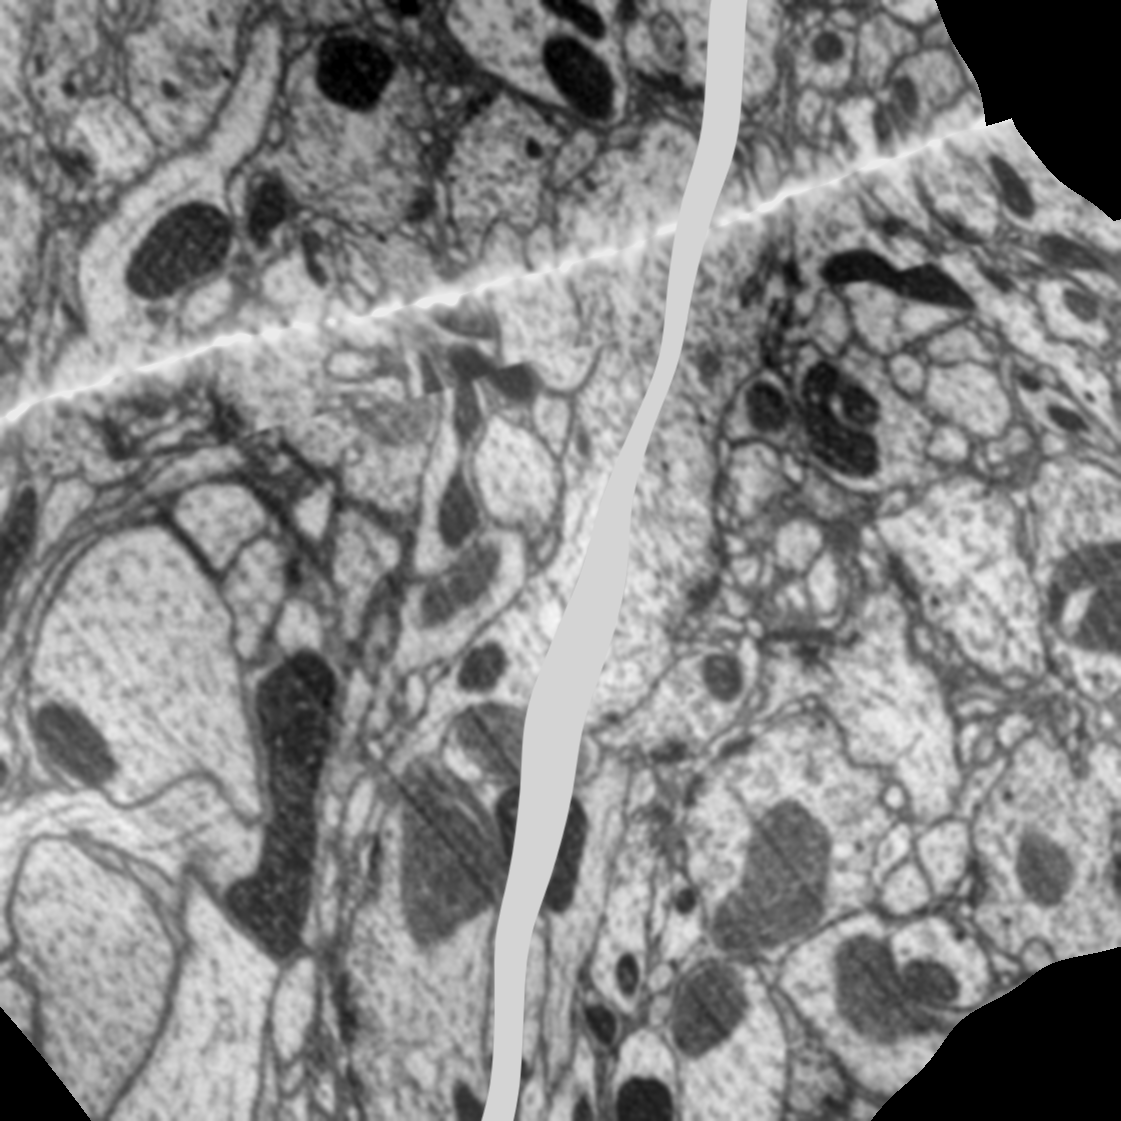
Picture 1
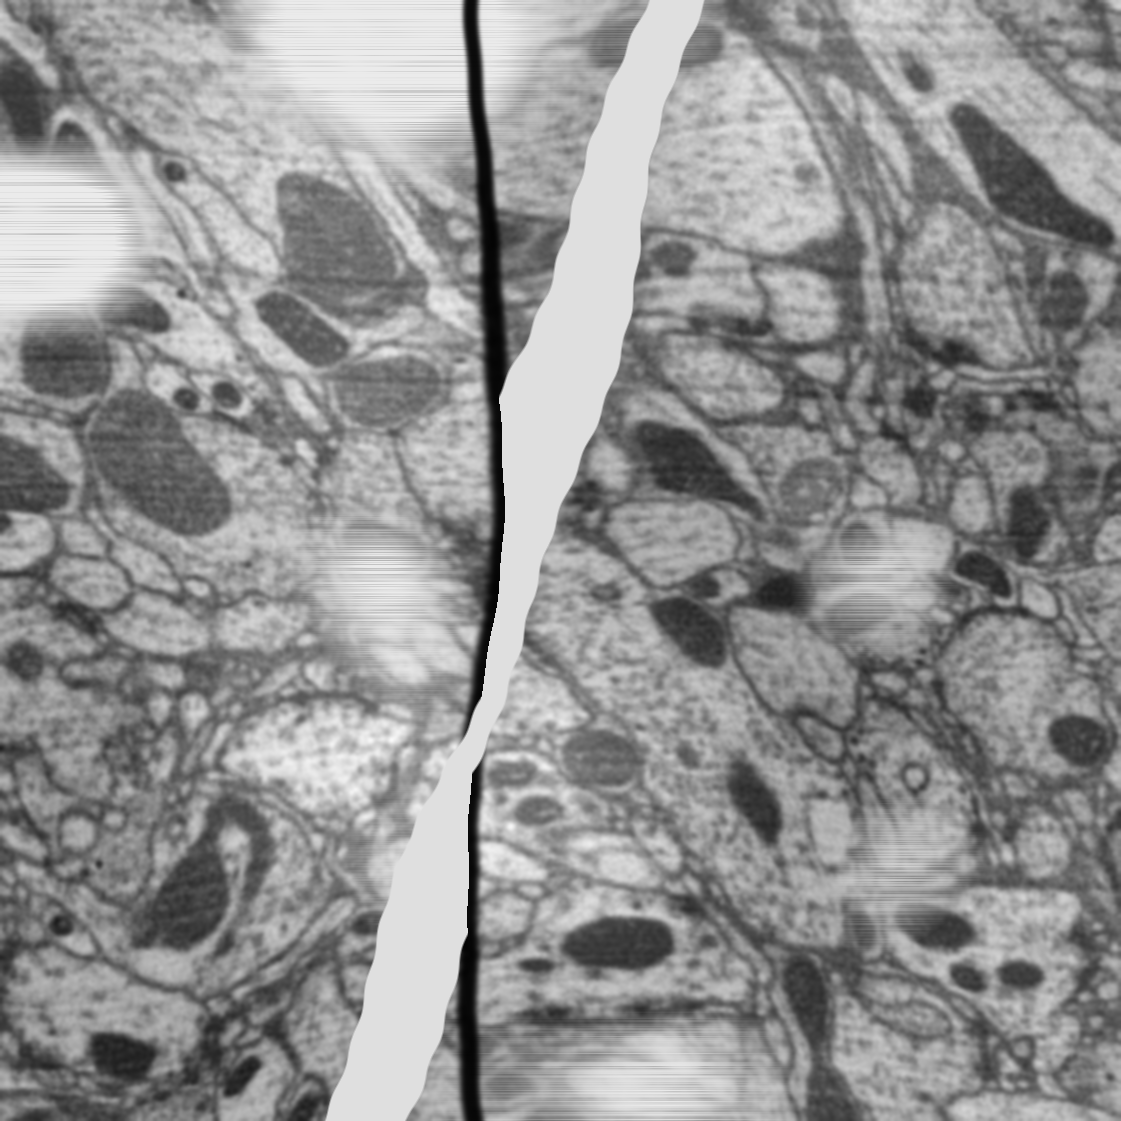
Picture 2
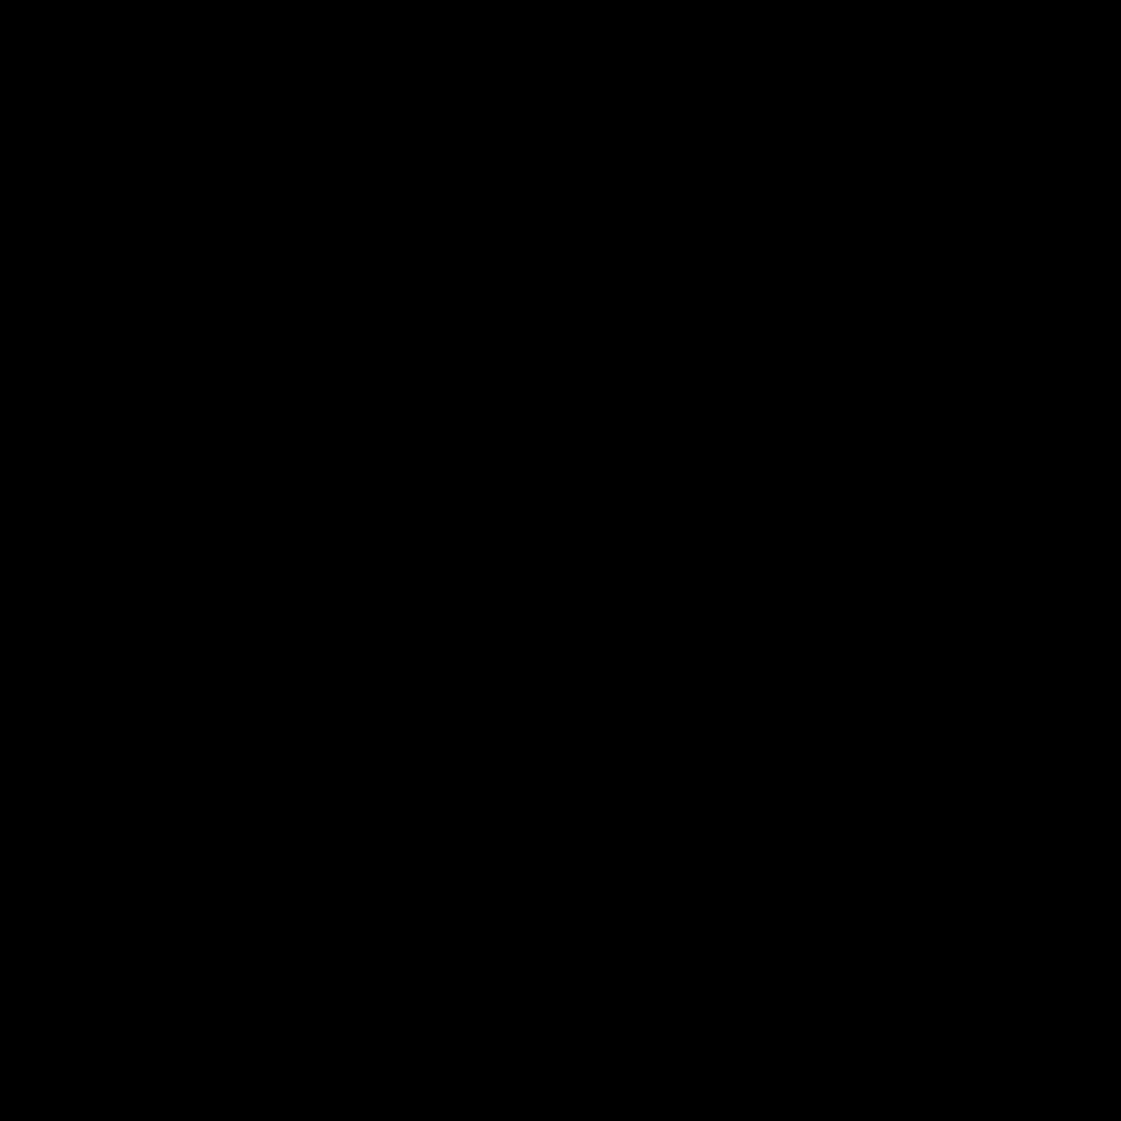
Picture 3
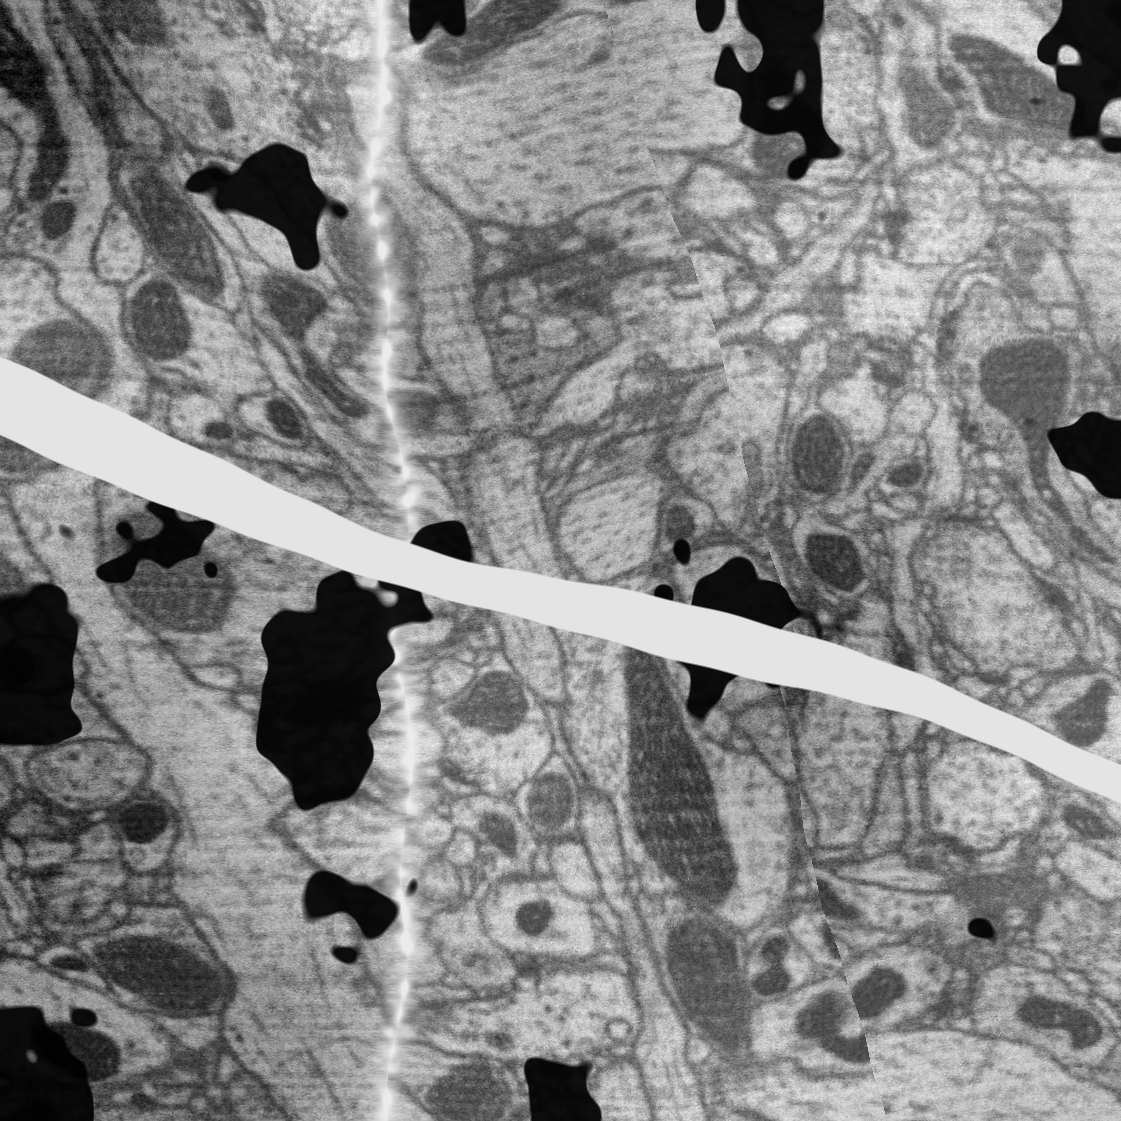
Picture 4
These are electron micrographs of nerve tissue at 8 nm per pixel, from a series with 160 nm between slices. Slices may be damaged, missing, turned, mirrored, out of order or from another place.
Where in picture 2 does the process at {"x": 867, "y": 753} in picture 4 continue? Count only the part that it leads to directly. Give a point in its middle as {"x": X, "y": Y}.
{"x": 885, "y": 737}

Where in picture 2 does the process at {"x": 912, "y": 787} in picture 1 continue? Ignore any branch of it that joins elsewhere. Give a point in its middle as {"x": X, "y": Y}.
{"x": 260, "y": 625}

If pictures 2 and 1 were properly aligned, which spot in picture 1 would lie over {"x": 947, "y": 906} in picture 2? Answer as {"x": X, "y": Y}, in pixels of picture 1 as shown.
{"x": 557, "y": 99}

